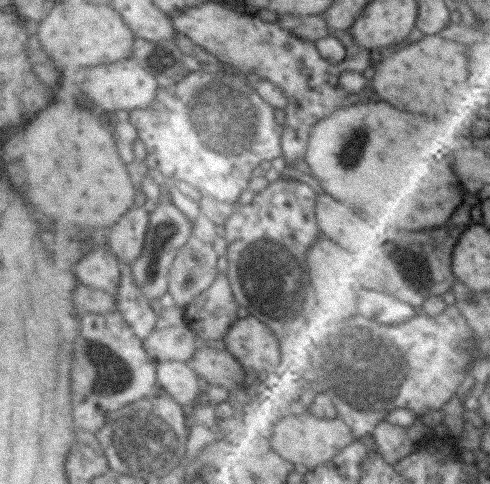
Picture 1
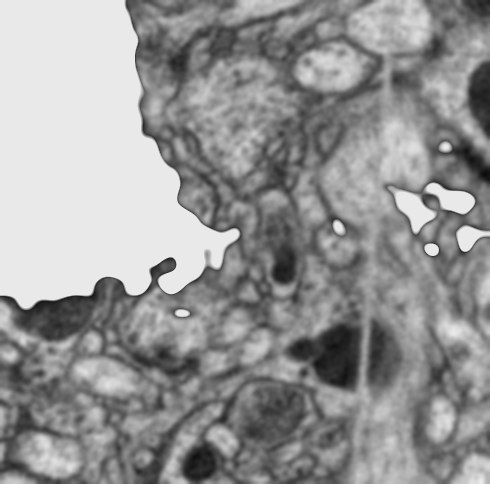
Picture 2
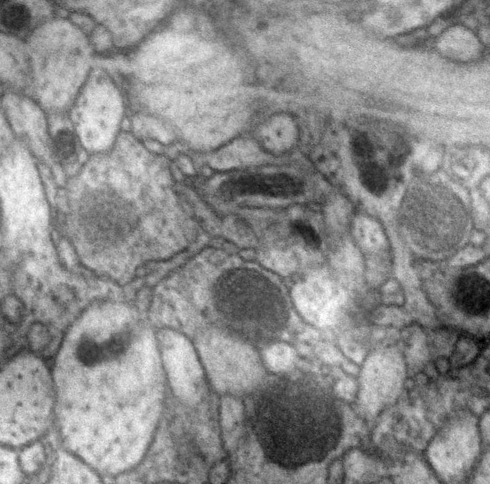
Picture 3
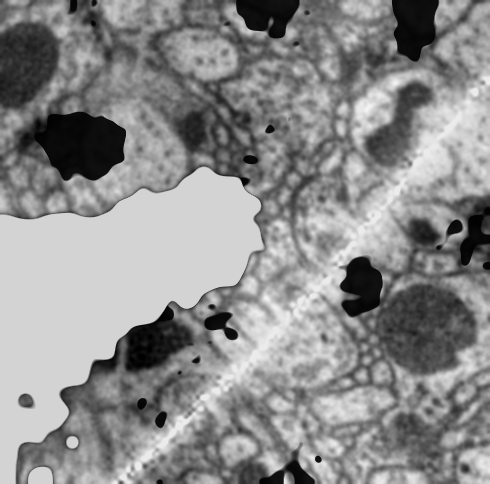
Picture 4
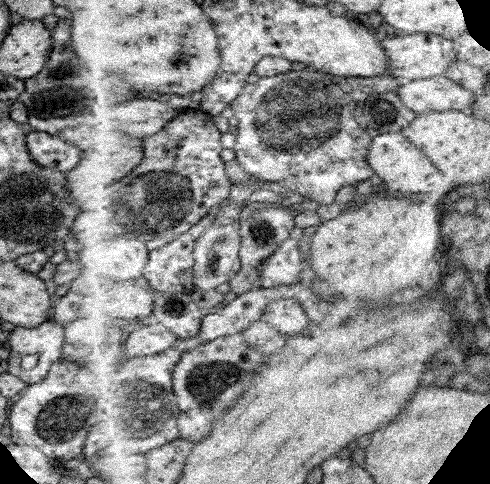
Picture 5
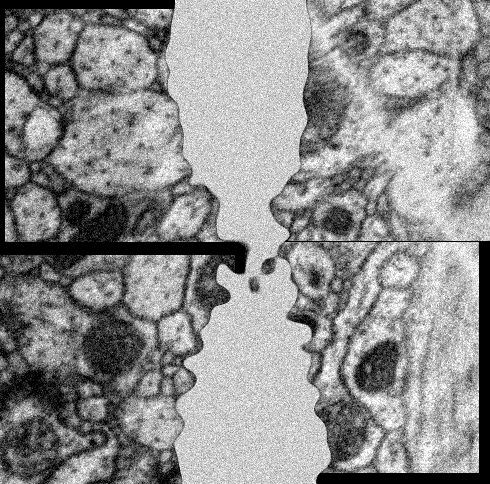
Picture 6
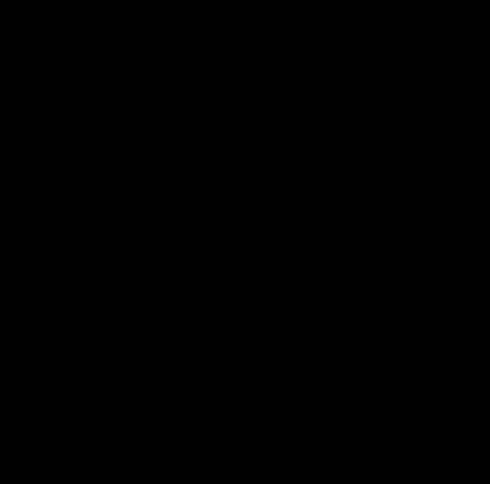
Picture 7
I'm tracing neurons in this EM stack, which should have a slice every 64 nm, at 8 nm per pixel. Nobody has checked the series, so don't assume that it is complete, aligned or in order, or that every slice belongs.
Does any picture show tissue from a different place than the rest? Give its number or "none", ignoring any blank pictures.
none

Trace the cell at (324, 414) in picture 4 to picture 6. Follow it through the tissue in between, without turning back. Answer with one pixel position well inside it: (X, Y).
(161, 423)

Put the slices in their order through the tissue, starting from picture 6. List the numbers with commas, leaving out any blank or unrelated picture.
6, 5, 1, 3, 2, 4

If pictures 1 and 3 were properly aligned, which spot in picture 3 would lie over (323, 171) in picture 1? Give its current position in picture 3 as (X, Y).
(132, 330)

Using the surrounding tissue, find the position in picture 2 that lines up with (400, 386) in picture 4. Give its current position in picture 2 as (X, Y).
(71, 353)

